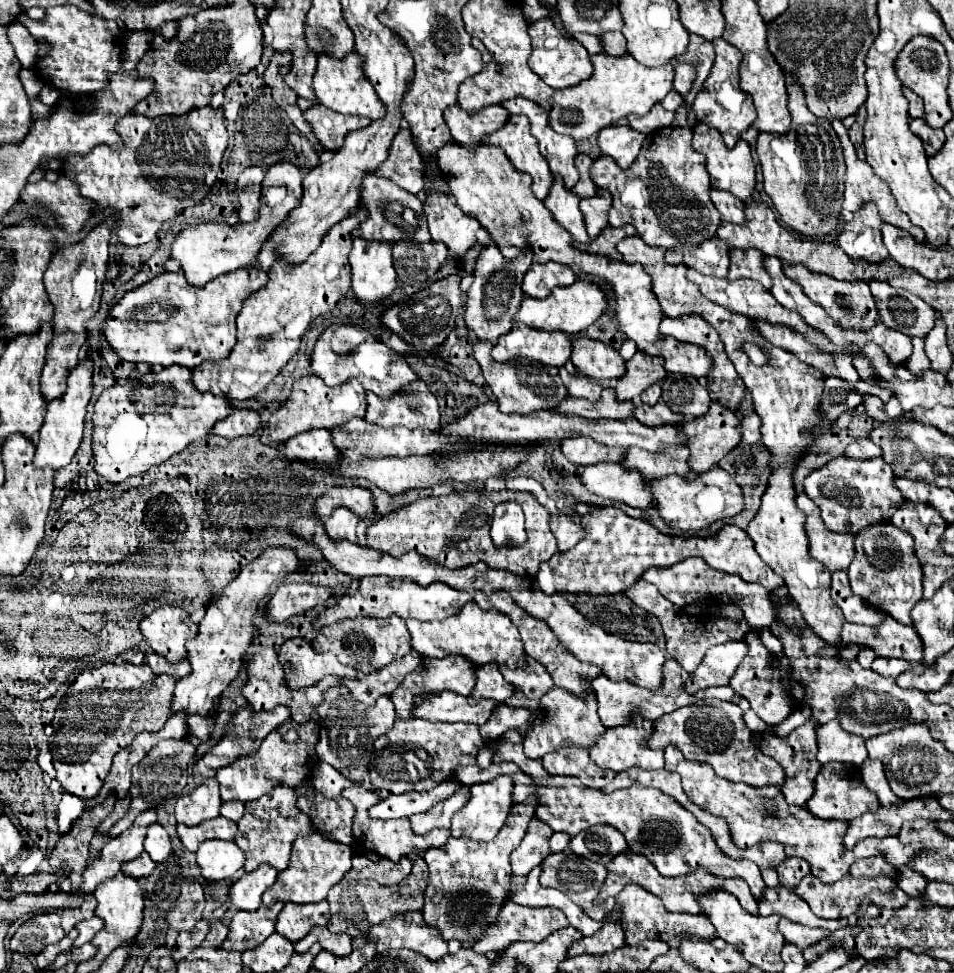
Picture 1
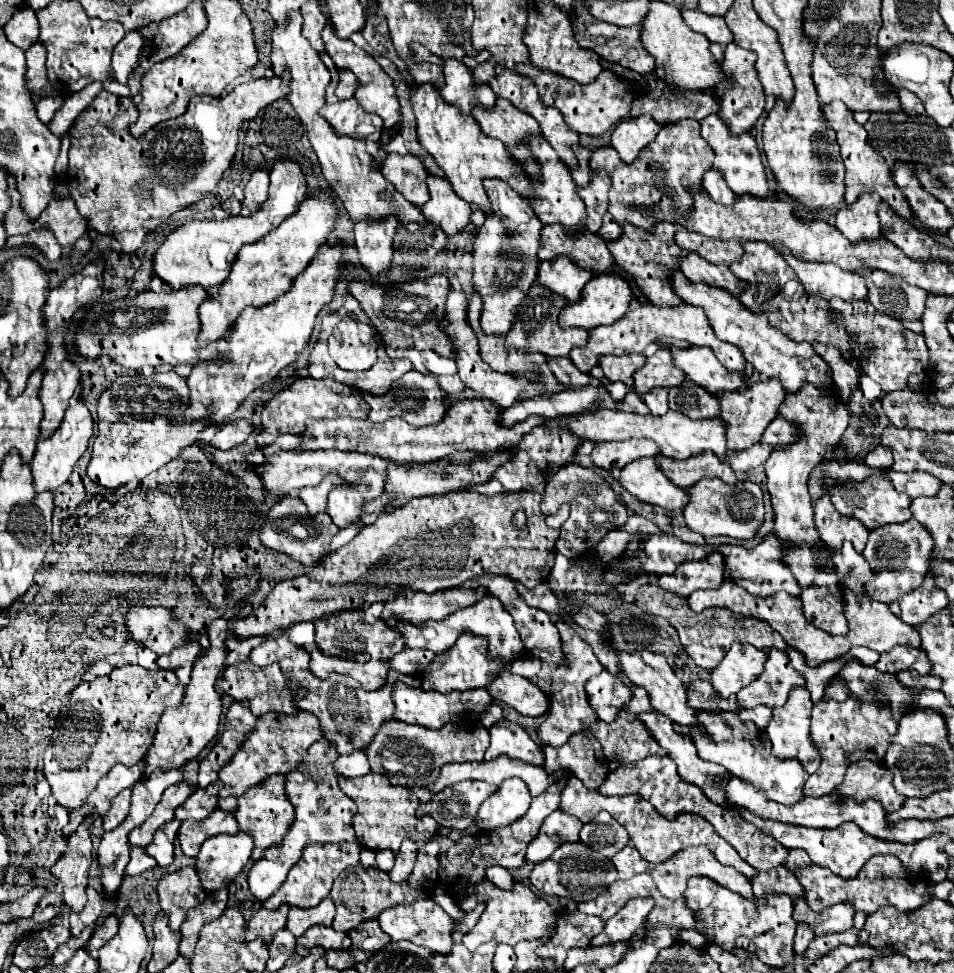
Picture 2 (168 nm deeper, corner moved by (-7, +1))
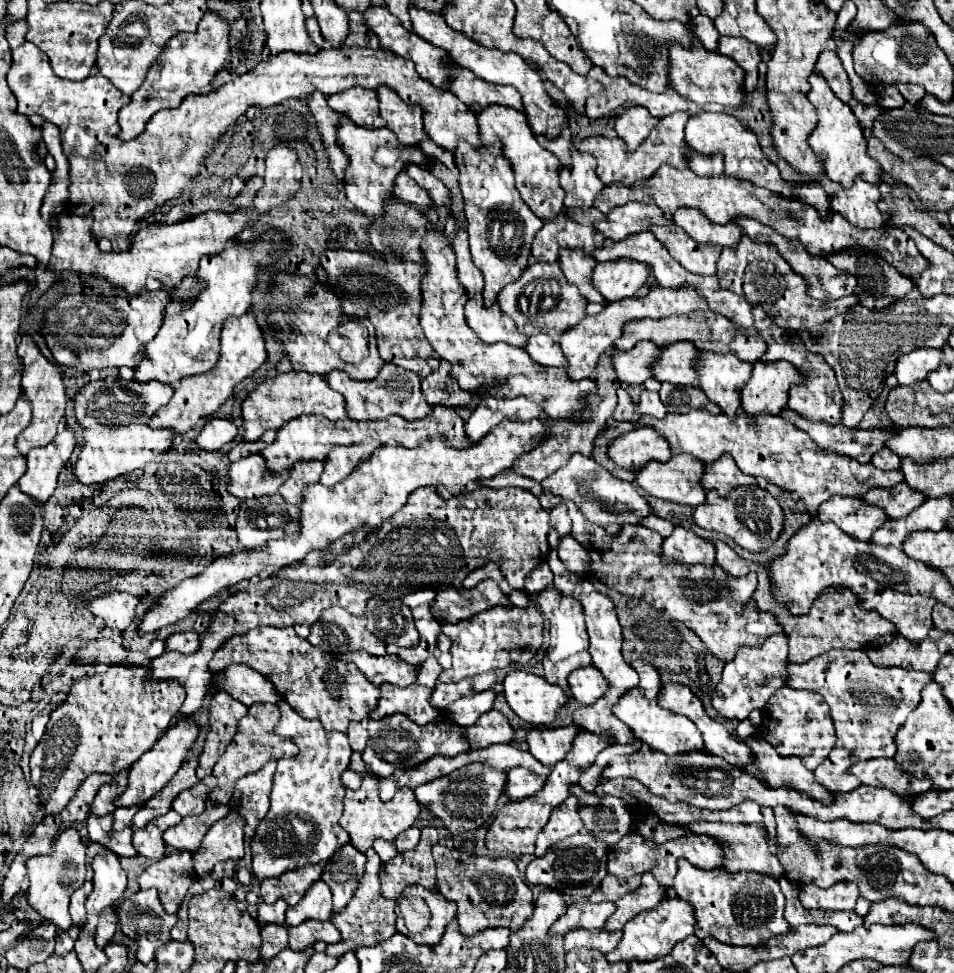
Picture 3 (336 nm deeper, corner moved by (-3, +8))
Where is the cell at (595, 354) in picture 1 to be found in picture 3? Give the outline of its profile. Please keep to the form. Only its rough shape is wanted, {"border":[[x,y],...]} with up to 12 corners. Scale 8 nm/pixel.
{"border":[[642,341],[614,351],[618,379],[644,385],[662,347]]}

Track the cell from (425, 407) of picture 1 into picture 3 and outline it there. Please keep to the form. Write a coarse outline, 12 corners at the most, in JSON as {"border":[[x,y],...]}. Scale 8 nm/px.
{"border":[[386,363],[374,381],[330,371],[356,421],[428,417],[416,373]]}

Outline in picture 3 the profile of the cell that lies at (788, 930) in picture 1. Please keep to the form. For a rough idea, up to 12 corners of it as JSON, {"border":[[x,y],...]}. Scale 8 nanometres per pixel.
{"border":[[840,881],[828,889],[804,885],[804,909],[850,911],[860,897],[858,887]]}

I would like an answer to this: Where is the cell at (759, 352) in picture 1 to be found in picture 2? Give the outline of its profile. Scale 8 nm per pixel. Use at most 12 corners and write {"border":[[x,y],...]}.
{"border":[[682,272],[672,288],[704,308],[720,340],[742,348],[788,392],[832,388],[812,344],[788,340],[738,298]]}

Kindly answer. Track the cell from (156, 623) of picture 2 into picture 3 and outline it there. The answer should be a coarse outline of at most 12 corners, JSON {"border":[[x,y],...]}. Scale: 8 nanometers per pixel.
{"border":[[108,591],[88,609],[114,633],[136,617],[138,597]]}

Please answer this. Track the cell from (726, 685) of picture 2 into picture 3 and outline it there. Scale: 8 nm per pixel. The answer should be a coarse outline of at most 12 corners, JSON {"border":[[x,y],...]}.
{"border":[[788,639],[740,647],[712,707],[746,719],[786,687]]}

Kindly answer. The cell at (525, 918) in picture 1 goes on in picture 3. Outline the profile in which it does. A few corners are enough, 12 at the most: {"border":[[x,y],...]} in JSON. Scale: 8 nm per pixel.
{"border":[[436,843],[438,891],[464,935],[520,929],[532,891],[510,857]]}

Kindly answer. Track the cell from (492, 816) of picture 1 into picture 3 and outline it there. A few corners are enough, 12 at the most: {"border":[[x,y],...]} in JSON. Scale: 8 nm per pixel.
{"border":[[528,769],[508,771],[504,791],[512,801],[540,791],[546,777]]}

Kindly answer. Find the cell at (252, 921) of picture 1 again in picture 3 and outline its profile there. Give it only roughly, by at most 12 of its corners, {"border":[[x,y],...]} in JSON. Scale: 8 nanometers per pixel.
{"border":[[282,899],[260,903],[258,923],[284,925],[288,905]]}

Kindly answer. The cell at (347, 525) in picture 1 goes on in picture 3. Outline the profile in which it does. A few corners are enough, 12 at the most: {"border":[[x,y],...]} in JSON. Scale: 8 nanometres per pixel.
{"border":[[366,439],[358,445],[334,447],[320,483],[334,487],[358,461],[382,443]]}

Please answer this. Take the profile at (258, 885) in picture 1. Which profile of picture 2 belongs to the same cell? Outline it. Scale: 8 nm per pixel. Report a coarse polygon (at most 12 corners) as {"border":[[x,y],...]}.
{"border":[[328,740],[286,774],[296,820],[250,868],[268,900],[308,842],[354,842],[354,800]]}

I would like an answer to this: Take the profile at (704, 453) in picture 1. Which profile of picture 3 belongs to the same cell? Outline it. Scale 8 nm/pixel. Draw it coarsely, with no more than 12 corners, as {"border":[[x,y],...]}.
{"border":[[786,361],[754,363],[742,409],[778,415],[802,375]]}

